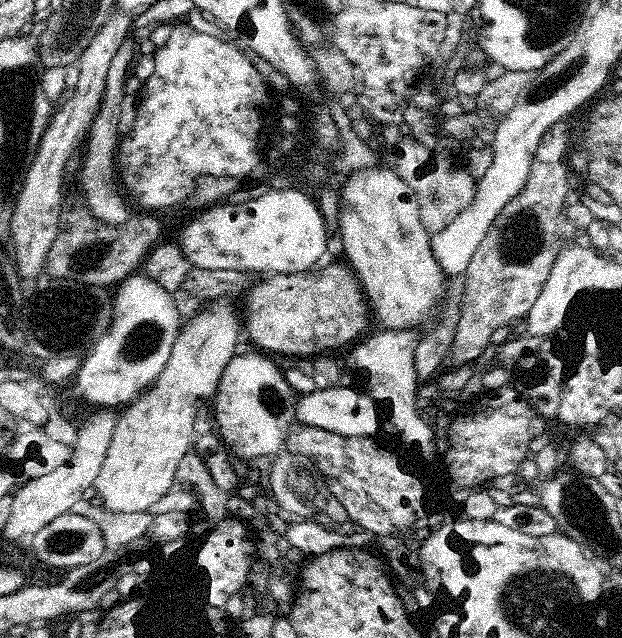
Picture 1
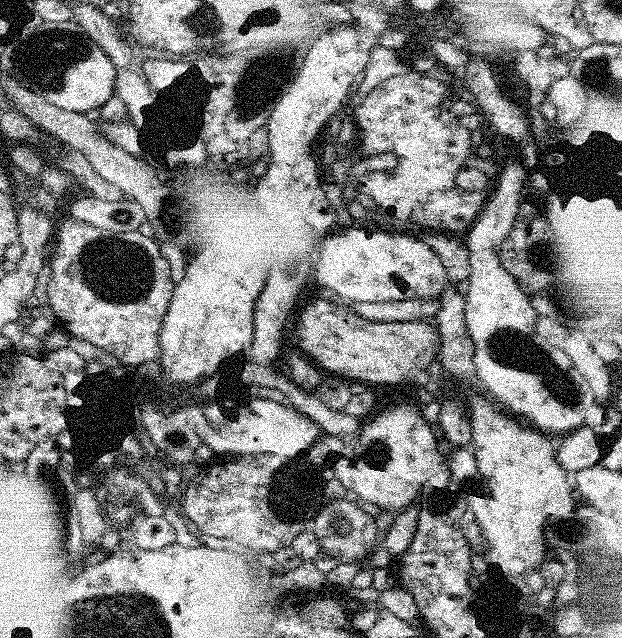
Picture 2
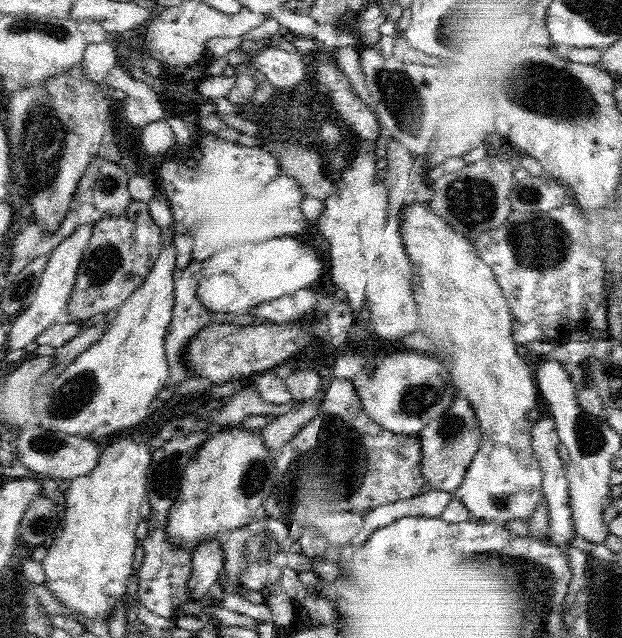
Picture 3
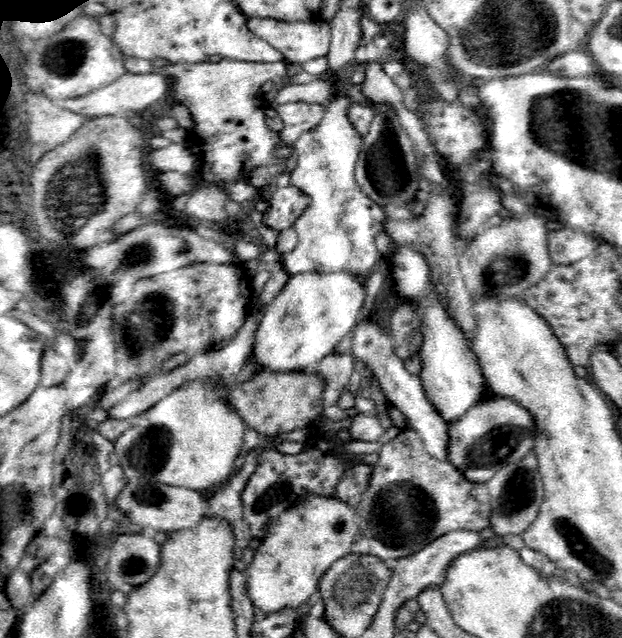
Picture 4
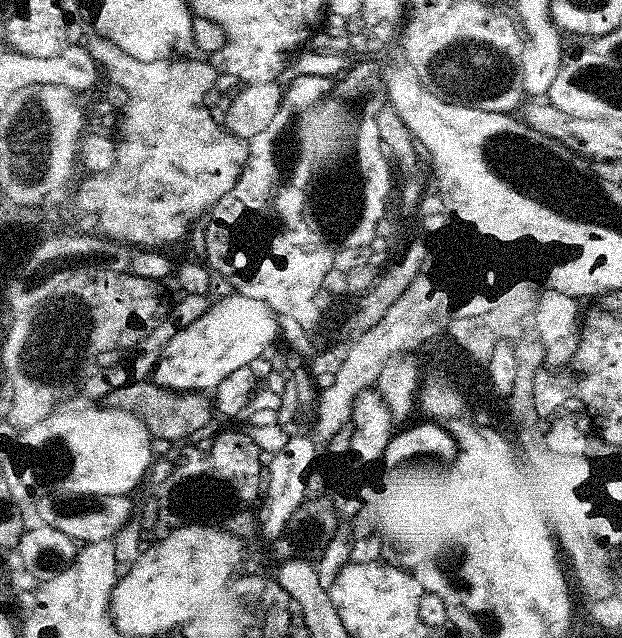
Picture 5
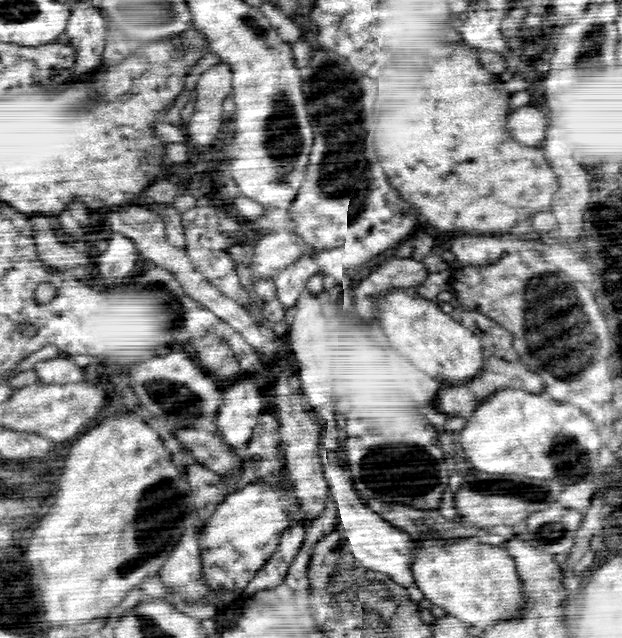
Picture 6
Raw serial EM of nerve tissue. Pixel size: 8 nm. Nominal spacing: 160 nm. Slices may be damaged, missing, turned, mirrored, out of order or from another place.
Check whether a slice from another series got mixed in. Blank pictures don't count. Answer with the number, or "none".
none

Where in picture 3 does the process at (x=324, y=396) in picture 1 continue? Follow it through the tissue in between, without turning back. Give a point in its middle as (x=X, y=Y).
(x=409, y=390)

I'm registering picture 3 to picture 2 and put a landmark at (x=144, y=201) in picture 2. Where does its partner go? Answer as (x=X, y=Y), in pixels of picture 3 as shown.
(x=508, y=171)

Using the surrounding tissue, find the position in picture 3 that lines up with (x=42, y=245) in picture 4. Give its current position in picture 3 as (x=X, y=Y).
(x=22, y=174)

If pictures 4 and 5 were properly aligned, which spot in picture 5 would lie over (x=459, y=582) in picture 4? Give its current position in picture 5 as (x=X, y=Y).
(x=351, y=607)

